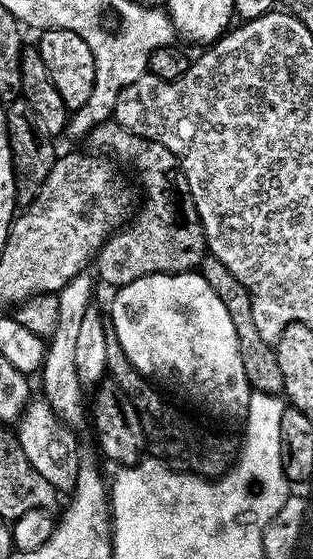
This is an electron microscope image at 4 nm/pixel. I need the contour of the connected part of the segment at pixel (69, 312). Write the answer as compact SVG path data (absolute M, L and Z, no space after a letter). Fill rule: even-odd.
M83 272L72 276L72 280L68 280L68 284L64 284L64 288L57 291L58 323L48 339L40 371L44 400L54 409L54 415L71 428L78 428L88 418L88 404L82 400L84 389L76 376L75 345L84 314L93 301L94 282L96 283L96 278L93 273Z

